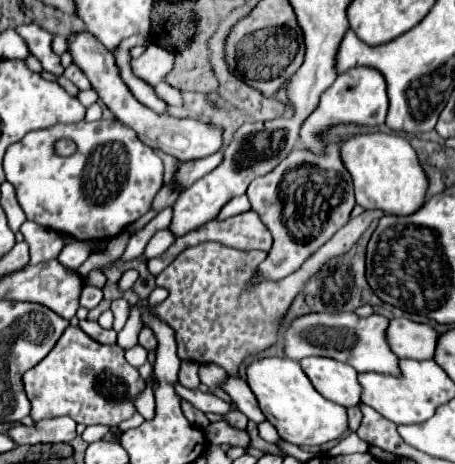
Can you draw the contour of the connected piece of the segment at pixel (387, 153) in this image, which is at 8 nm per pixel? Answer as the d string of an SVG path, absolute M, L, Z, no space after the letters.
M372 132L362 136L352 136L344 142L340 150L344 166L352 174L356 202L364 210L382 210L388 216L410 216L420 210L426 202L428 178L420 168L416 150L404 136Z

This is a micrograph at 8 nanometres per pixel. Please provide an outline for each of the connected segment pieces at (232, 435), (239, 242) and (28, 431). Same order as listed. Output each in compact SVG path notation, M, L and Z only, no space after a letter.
M226 420L214 422L204 430L204 436L210 444L228 444L228 446L250 446L250 434L246 430L230 426Z
M250 210L250 212L244 212L244 214L232 216L232 218L224 220L224 222L212 220L212 222L208 222L208 224L204 224L204 226L200 226L200 228L196 228L196 230L192 230L192 232L180 236L180 238L176 238L176 242L174 242L162 256L148 260L148 270L150 270L150 274L158 276L182 250L186 250L186 248L190 248L190 246L196 246L196 244L200 244L200 242L208 242L208 240L216 240L216 242L226 244L226 246L236 248L236 250L264 250L264 252L268 252L270 246L272 246L272 236L270 236L268 228L262 224L260 216L256 216L256 212Z
M68 416L54 420L40 420L34 426L14 424L8 436L16 444L42 444L42 442L70 442L76 438L76 422Z

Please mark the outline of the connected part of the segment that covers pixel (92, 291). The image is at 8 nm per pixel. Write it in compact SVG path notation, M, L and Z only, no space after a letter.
M84 286L84 290L82 290L82 298L80 298L80 304L84 306L84 308L88 308L88 310L92 310L92 308L96 308L98 304L100 304L100 300L102 300L102 290L100 288L94 288L94 286Z

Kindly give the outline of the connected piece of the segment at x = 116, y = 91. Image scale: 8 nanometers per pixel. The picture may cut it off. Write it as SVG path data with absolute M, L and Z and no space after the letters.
M90 32L84 34L76 34L70 38L70 54L74 58L74 64L78 64L82 68L82 72L86 74L86 78L90 80L92 88L98 92L100 100L110 108L110 112L128 128L132 128L138 138L148 144L150 148L158 148L174 158L178 158L180 162L188 162L188 160L200 160L204 156L210 156L214 152L218 152L224 146L224 130L216 124L210 122L200 122L200 120L192 120L192 118L174 118L174 116L158 116L156 112L148 110L146 106L142 106L126 88L126 84L122 82L120 74L118 74L118 66L114 64L112 52L106 50Z

